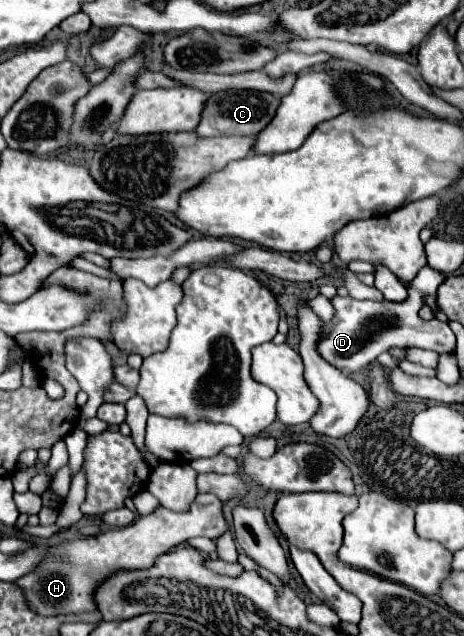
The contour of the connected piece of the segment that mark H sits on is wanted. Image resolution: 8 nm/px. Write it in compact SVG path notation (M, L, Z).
M198 494L188 512L172 512L164 506L158 506L154 512L140 516L126 528L114 528L100 536L64 542L56 548L50 548L50 558L40 568L20 578L16 584L24 590L30 608L42 616L96 610L92 594L104 576L110 576L116 570L150 568L156 556L172 550L188 538L206 536L216 540L226 530L228 524L222 514L222 502L214 494Z

